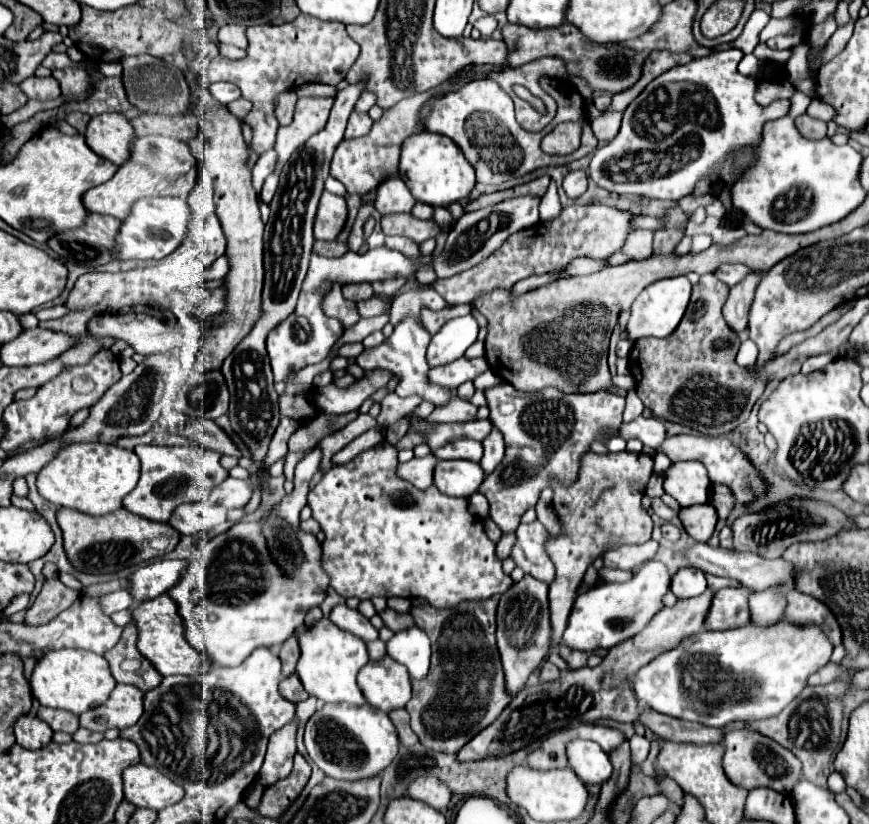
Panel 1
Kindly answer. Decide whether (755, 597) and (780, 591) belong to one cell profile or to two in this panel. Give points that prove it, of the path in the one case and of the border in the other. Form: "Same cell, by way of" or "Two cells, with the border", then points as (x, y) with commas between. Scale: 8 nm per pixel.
Same cell, by way of (767, 598)

